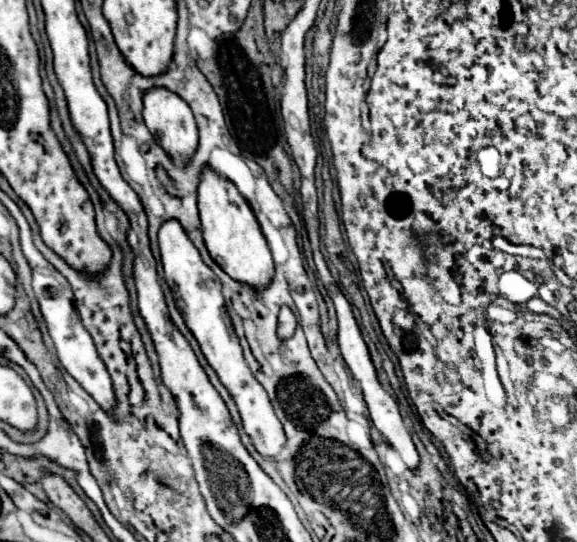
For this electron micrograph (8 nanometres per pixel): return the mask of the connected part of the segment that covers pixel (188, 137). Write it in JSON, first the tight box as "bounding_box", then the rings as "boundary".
{"bounding_box":[144,88,198,166],"boundary":[[[152,88],[150,92],[146,92],[144,94],[144,122],[148,130],[154,134],[156,142],[162,146],[162,150],[176,164],[184,164],[184,166],[190,164],[198,148],[198,128],[196,128],[190,106],[180,96],[164,88]]]}

